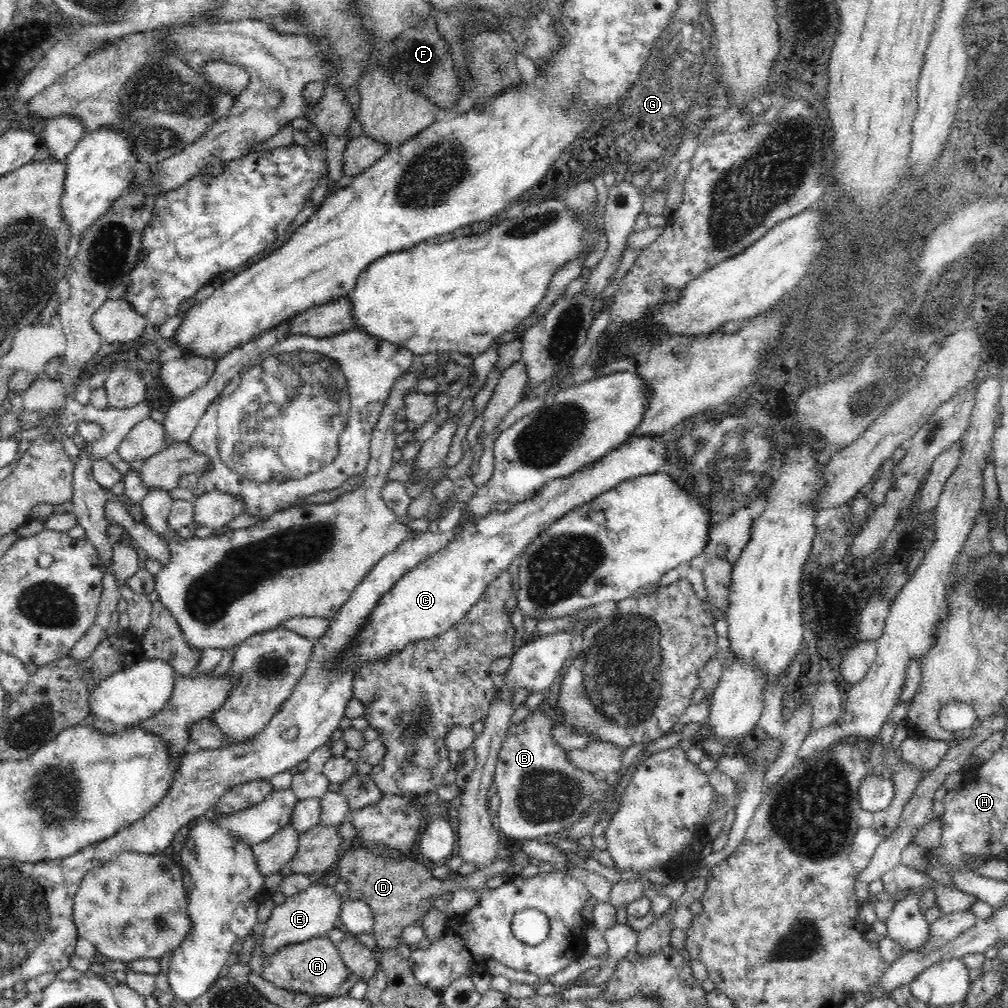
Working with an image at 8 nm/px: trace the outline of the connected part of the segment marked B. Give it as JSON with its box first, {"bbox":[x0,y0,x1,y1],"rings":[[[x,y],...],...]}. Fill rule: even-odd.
{"bbox":[491,710,607,840],"rings":[[[539,710],[531,712],[518,724],[510,724],[504,744],[498,752],[491,791],[496,790],[501,803],[494,818],[497,829],[502,830],[509,838],[540,840],[546,834],[560,832],[580,821],[584,812],[607,794],[606,777],[598,777],[602,774],[580,770],[580,767],[573,764],[568,758],[567,751],[560,748],[553,739],[551,735],[553,726],[553,721],[546,712]]]}

